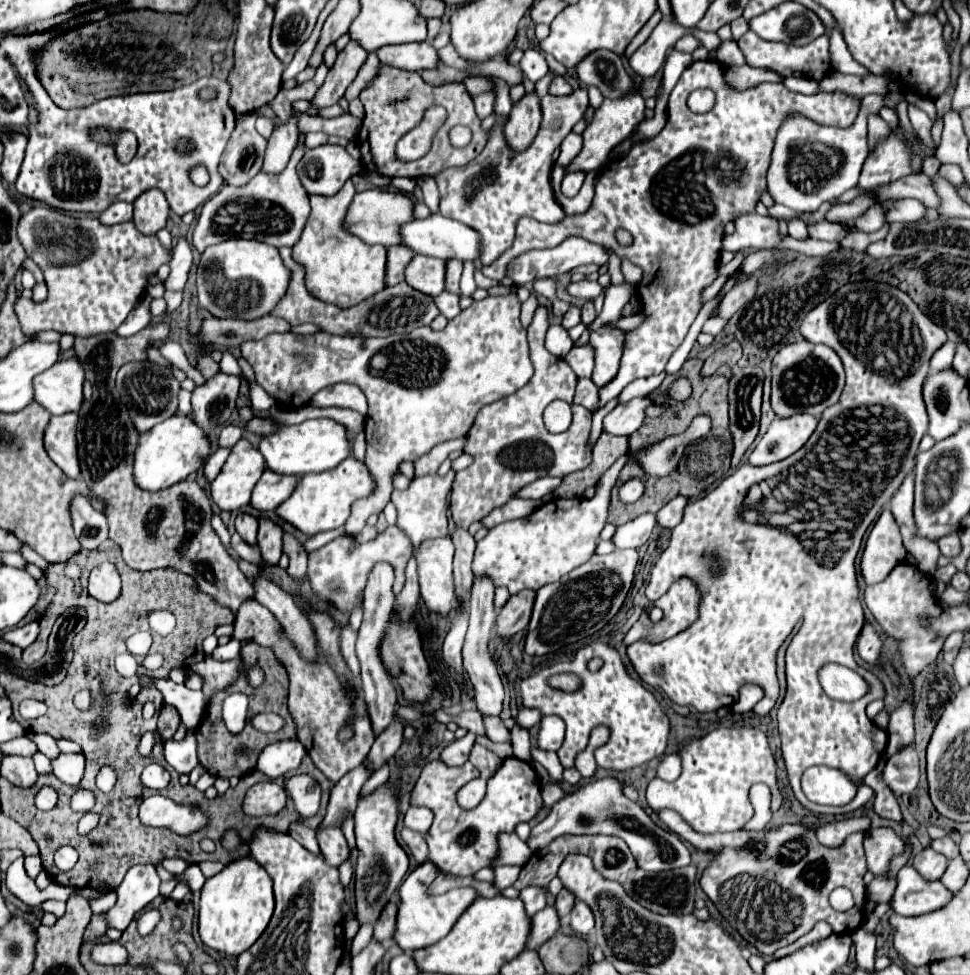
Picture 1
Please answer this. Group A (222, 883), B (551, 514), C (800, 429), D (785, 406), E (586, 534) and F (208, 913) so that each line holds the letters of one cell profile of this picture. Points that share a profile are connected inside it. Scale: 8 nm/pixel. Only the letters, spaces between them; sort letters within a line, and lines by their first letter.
A F
B E
C
D

